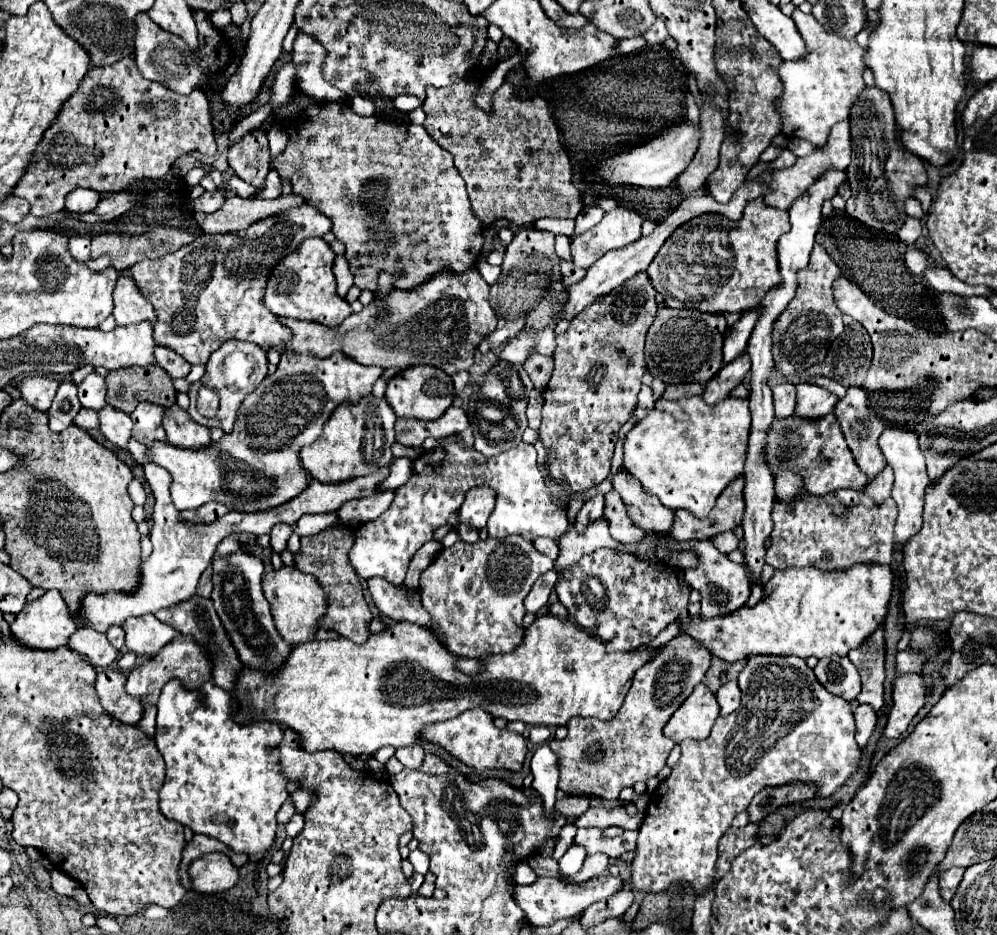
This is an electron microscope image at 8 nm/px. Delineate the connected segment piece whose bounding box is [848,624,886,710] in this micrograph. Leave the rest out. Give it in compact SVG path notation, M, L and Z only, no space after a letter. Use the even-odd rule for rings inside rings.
M880 624L880 628L876 628L876 632L872 632L860 648L848 652L848 658L858 668L862 678L862 690L856 700L860 704L874 706L874 710L880 710L884 704L884 644L886 636L884 626Z

